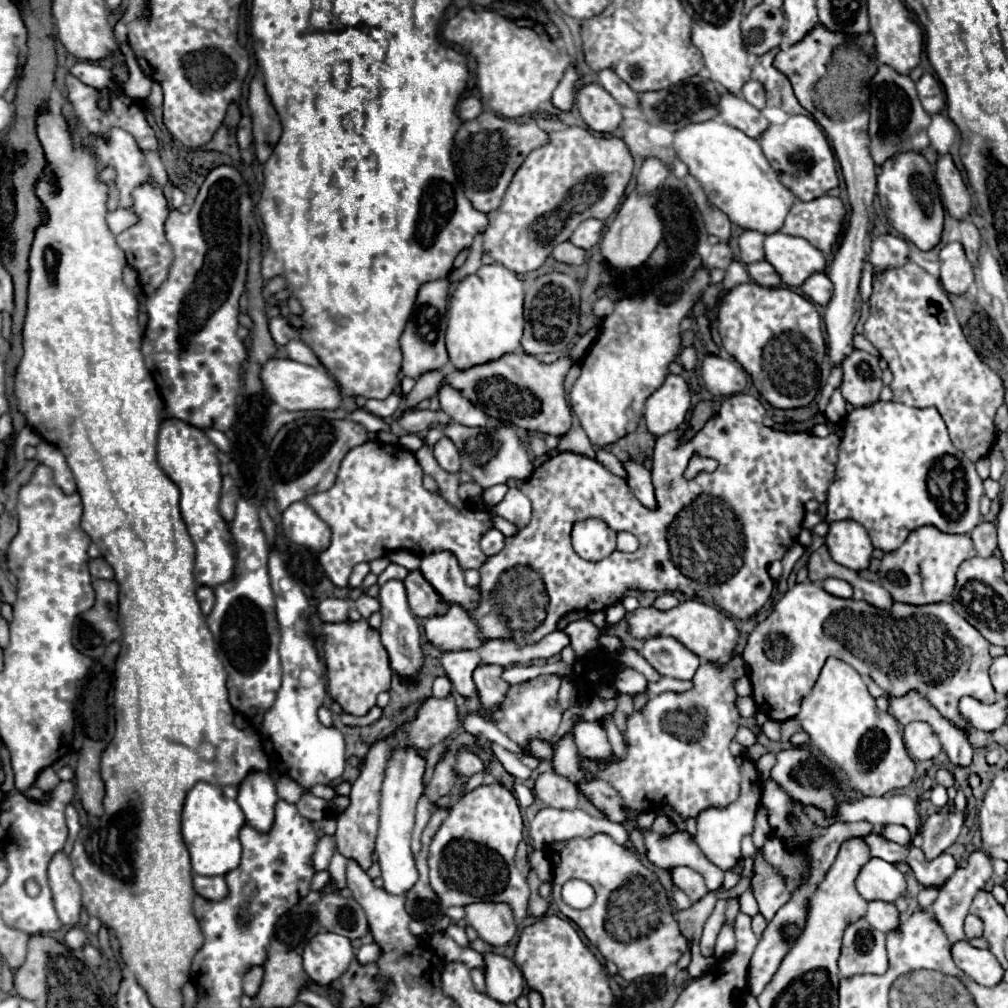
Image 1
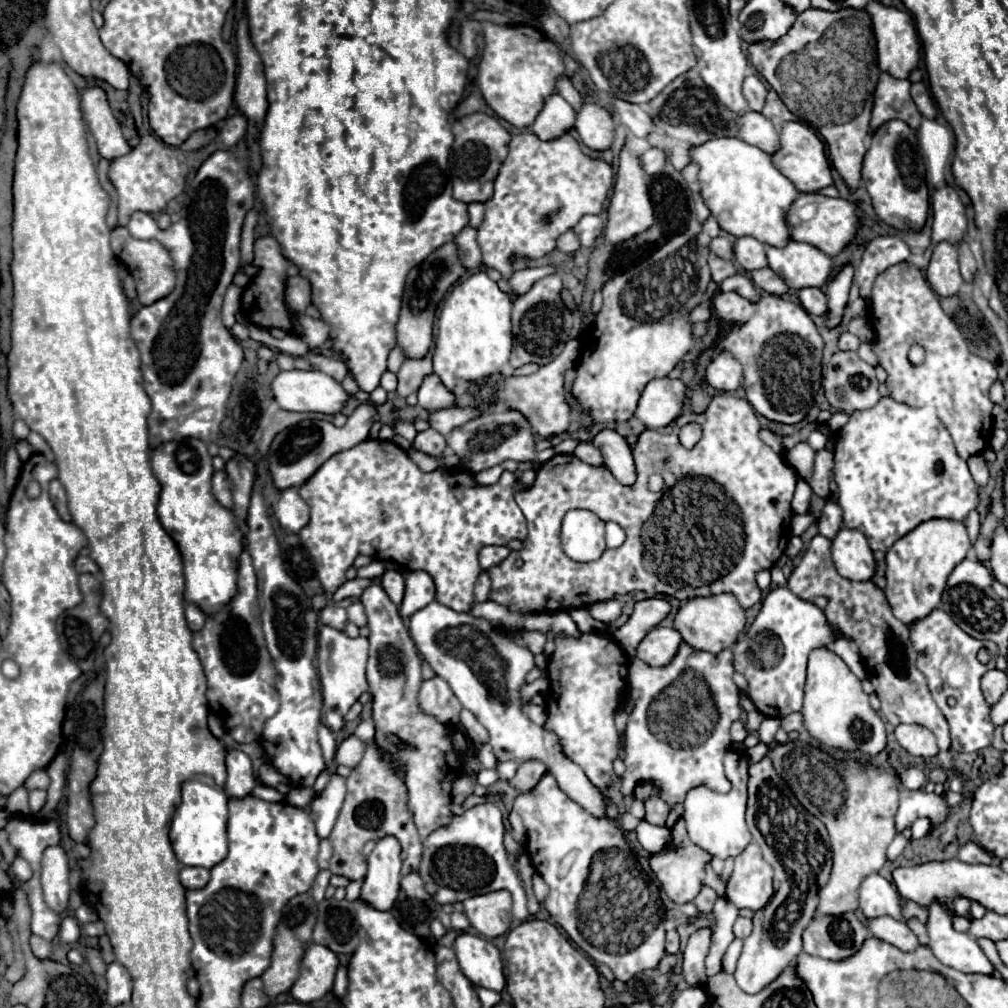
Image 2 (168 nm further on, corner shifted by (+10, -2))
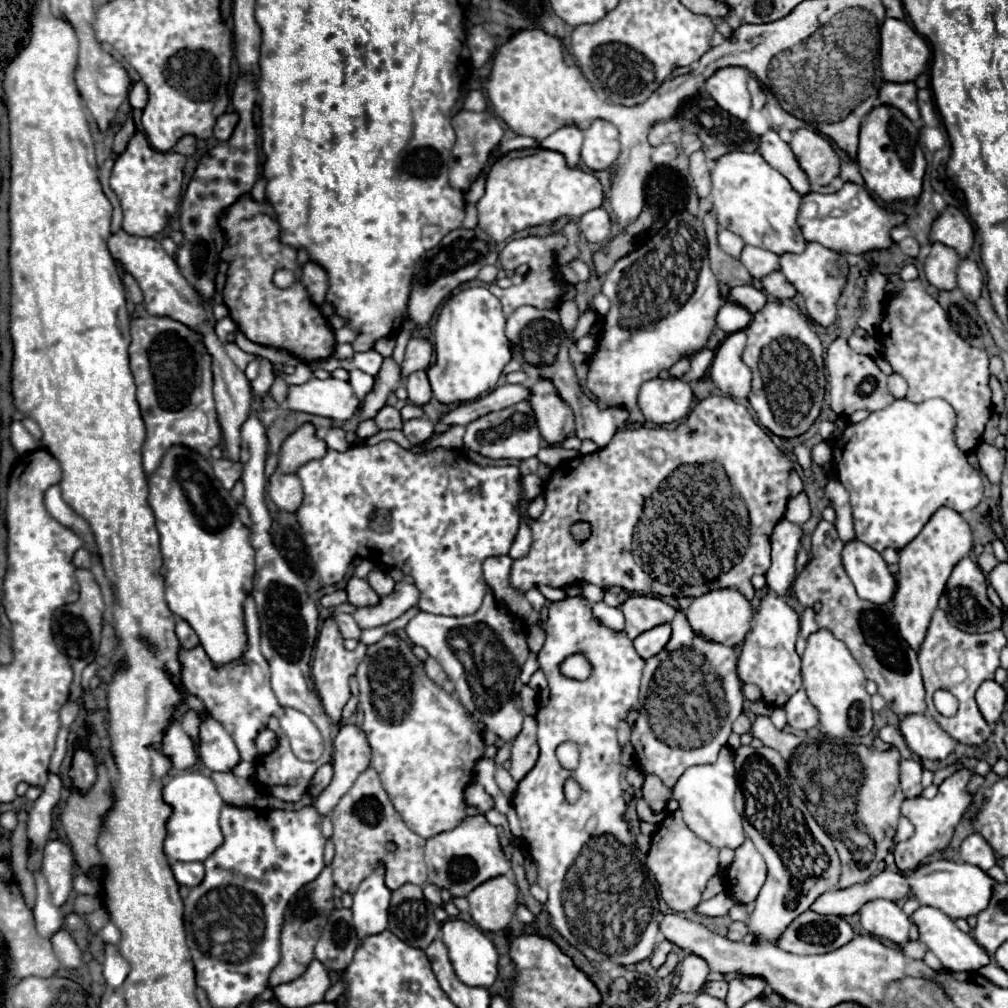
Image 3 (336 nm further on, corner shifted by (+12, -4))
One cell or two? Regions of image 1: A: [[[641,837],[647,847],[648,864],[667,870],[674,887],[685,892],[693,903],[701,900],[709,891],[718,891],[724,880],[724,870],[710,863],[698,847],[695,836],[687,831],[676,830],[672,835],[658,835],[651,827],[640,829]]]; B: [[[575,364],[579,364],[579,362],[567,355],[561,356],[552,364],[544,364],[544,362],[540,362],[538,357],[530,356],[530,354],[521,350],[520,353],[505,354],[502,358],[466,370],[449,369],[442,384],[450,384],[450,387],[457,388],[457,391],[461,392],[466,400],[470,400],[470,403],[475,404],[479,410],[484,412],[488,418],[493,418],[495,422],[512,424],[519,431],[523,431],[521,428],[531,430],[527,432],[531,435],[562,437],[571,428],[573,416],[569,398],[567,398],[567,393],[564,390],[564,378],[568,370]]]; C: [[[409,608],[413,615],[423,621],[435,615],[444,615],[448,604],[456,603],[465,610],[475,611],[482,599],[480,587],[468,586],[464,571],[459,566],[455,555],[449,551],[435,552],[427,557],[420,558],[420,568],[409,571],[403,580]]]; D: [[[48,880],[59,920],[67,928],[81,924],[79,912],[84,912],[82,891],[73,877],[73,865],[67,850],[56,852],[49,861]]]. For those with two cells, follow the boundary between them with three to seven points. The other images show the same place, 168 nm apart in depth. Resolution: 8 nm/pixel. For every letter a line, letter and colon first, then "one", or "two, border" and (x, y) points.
A: two, border (667, 870), (674, 865), (692, 867), (702, 877), (704, 884), (710, 890)
B: one
C: two, border (419, 569), (434, 591), (448, 603)
D: one

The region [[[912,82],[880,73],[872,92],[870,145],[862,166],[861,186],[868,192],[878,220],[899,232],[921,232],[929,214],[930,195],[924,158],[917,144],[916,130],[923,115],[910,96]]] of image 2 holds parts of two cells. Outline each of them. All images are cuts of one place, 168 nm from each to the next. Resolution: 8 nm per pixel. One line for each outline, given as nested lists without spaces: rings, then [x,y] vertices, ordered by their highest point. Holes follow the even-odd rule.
[[[880,73],[872,92],[872,113],[870,135],[877,132],[889,121],[905,122],[916,131],[924,119],[910,96],[912,82],[908,79],[894,78],[890,74]]]
[[[889,121],[871,135],[862,166],[861,186],[868,192],[878,220],[899,232],[921,232],[929,214],[930,195],[925,178],[924,158],[917,144],[916,131],[905,122]]]

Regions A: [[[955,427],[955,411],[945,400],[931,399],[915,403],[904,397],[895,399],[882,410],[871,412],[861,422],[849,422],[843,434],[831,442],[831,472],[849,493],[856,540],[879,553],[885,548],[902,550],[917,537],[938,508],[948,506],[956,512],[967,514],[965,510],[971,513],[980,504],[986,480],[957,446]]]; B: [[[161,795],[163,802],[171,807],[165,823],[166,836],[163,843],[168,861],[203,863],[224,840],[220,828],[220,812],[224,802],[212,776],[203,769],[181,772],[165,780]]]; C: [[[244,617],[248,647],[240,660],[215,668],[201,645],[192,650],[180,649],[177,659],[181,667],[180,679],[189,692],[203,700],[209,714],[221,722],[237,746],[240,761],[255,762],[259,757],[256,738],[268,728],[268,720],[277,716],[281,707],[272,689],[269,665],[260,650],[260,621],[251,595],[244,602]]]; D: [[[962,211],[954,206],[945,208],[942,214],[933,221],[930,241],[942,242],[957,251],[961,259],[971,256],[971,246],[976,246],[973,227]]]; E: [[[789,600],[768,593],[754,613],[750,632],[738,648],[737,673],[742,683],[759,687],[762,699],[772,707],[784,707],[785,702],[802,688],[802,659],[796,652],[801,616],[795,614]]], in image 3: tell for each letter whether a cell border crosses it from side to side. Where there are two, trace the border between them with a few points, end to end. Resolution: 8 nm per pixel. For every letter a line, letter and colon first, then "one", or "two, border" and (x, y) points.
A: one
B: one
C: one
D: one
E: one

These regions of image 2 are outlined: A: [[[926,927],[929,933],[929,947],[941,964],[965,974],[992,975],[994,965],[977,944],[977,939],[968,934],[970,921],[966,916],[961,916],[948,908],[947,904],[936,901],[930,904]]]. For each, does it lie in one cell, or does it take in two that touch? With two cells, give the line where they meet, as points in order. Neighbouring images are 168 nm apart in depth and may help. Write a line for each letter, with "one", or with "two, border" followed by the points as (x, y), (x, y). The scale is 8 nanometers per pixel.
A: two, border (949, 908), (947, 915), (952, 926), (959, 931), (967, 933)

